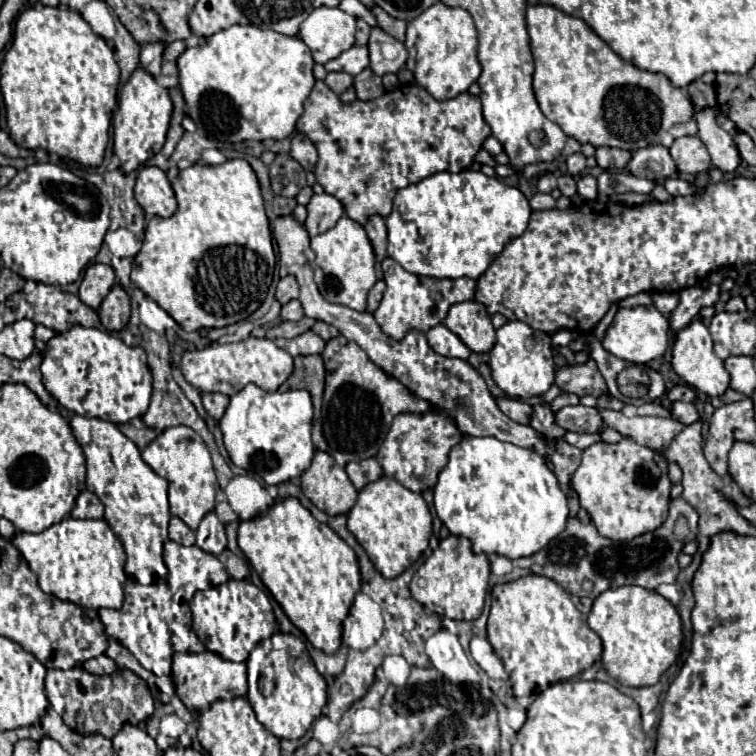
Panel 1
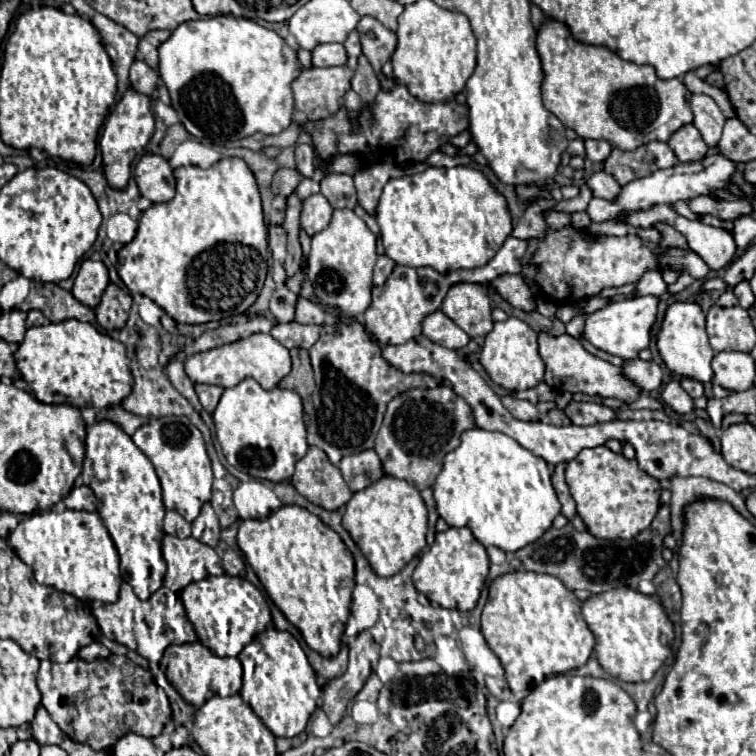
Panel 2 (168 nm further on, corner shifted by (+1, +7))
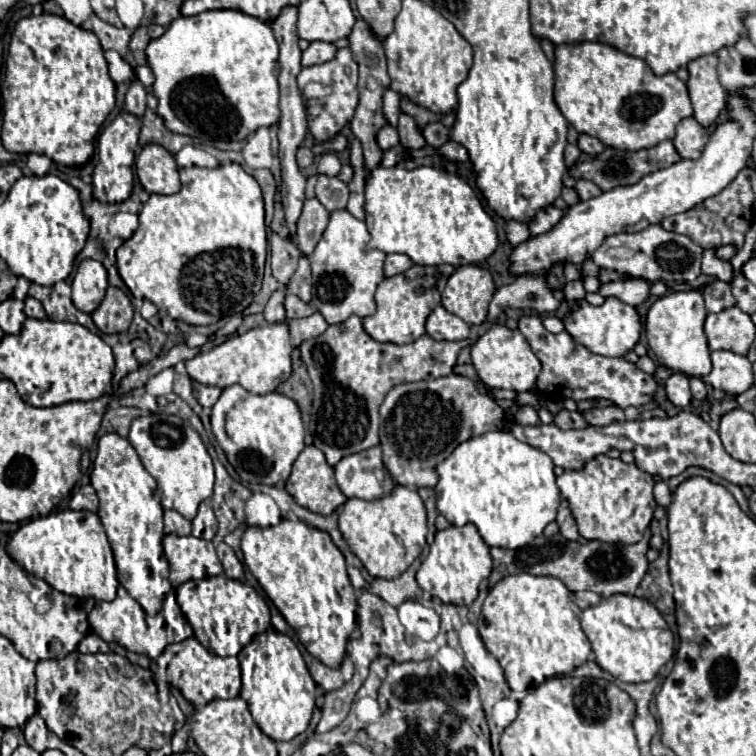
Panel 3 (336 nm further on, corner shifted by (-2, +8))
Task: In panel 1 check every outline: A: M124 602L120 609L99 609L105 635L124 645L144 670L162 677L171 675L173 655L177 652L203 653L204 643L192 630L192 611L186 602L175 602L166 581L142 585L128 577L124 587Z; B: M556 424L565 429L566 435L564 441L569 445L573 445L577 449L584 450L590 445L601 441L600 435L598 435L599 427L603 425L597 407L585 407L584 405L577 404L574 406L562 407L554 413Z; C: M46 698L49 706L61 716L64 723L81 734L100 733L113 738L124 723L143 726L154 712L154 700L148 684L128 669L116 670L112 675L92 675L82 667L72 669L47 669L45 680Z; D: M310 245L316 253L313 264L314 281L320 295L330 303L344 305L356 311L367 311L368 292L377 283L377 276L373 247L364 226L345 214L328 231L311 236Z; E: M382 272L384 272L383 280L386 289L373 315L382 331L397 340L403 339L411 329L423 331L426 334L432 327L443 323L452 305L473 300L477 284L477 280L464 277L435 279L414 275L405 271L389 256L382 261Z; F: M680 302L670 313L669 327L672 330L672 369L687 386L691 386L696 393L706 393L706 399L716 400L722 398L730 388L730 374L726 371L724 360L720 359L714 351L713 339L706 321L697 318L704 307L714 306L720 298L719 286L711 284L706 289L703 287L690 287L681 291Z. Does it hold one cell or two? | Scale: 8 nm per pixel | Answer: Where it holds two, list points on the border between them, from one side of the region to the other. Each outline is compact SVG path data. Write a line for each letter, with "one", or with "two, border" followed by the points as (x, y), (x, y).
A: one
B: two, border (567, 432), (570, 430), (580, 433), (597, 432)
C: one
D: one
E: one
F: two, border (696, 318), (685, 326), (672, 340)

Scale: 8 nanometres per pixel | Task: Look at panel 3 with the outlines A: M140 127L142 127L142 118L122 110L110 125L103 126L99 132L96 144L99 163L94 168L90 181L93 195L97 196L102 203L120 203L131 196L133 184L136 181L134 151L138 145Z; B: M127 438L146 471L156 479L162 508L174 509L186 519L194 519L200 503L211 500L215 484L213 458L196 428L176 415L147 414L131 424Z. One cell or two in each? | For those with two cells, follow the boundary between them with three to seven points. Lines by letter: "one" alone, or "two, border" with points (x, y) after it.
A: one
B: one

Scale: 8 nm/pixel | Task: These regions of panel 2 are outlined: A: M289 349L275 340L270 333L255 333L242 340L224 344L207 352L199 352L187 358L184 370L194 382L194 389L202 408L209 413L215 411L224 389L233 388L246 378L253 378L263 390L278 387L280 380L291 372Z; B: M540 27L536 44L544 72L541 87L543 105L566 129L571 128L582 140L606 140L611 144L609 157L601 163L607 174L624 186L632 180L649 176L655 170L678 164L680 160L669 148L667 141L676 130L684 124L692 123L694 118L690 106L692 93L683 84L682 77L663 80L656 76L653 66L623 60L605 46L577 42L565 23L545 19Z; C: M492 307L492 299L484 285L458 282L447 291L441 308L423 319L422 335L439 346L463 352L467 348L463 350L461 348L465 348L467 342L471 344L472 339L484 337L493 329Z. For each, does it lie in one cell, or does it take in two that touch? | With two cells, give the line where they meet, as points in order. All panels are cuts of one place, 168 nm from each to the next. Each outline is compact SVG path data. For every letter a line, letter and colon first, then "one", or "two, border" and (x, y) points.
A: two, border (194, 383), (209, 383), (220, 385), (224, 388)
B: two, border (666, 143), (664, 141), (651, 140), (631, 150), (618, 147), (612, 148)
C: two, border (440, 308), (456, 323), (471, 340)

